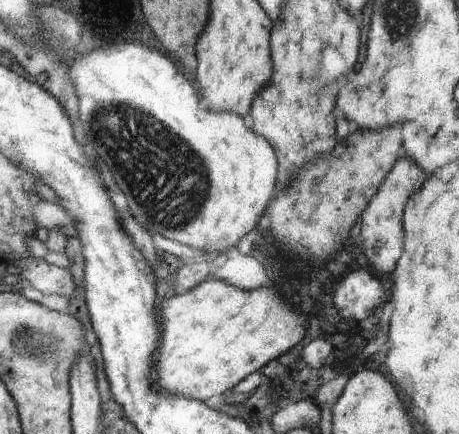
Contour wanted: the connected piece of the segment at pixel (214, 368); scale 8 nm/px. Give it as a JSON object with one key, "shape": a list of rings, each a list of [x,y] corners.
{"shape":[[[209,279],[162,304],[155,384],[177,397],[208,400],[234,388],[248,374],[292,350],[306,332],[306,314],[284,299],[276,286],[244,291]]]}

